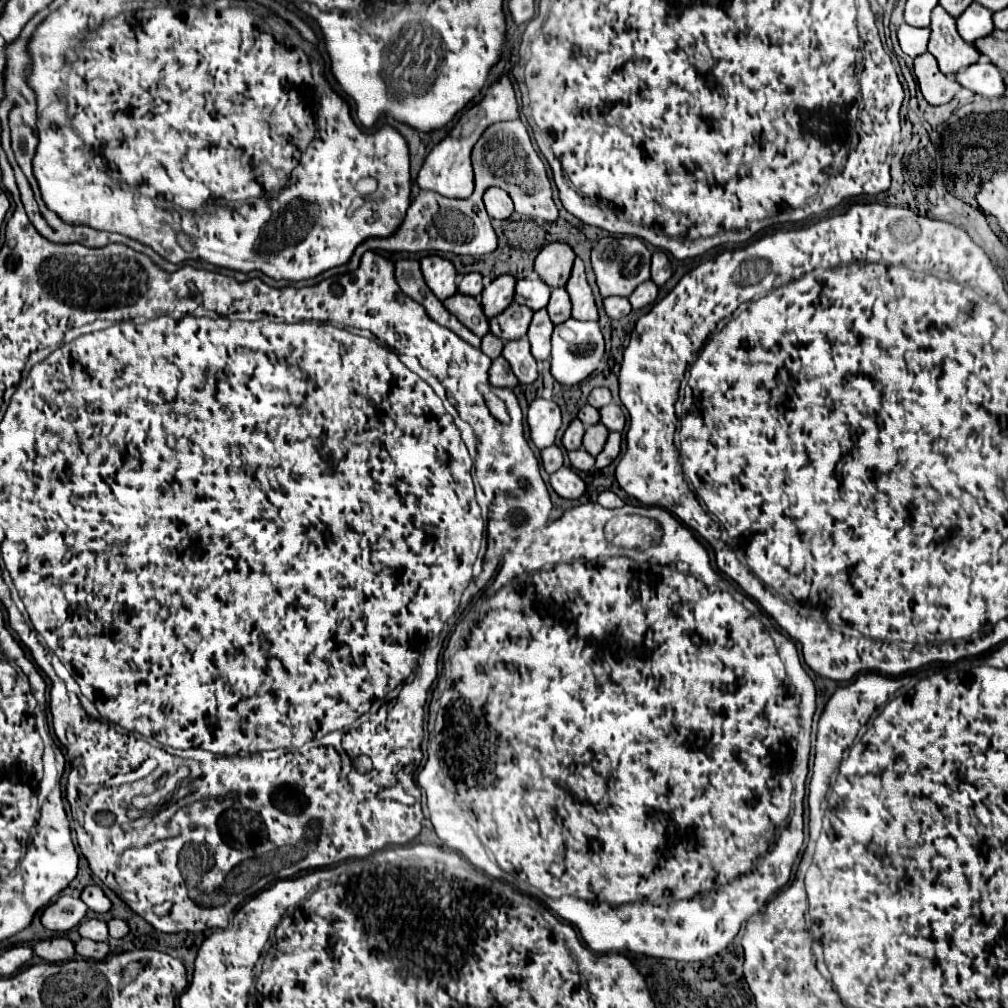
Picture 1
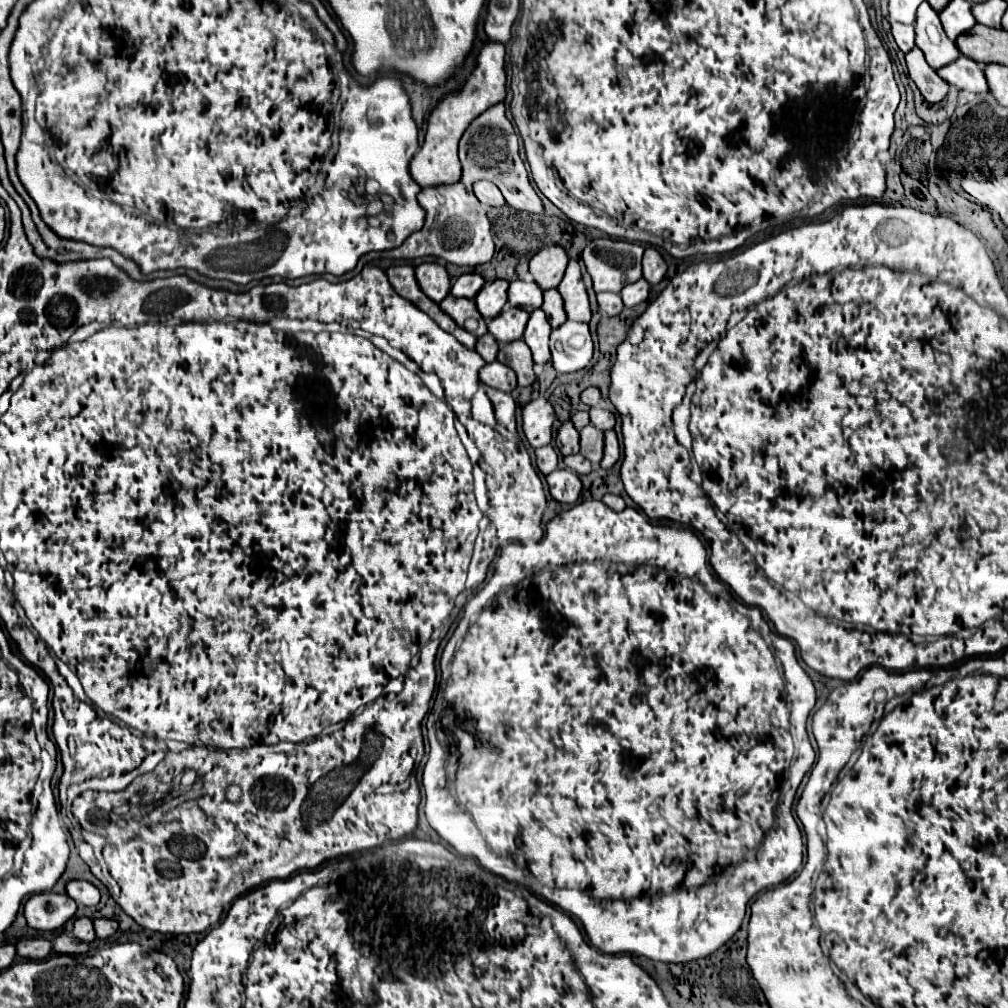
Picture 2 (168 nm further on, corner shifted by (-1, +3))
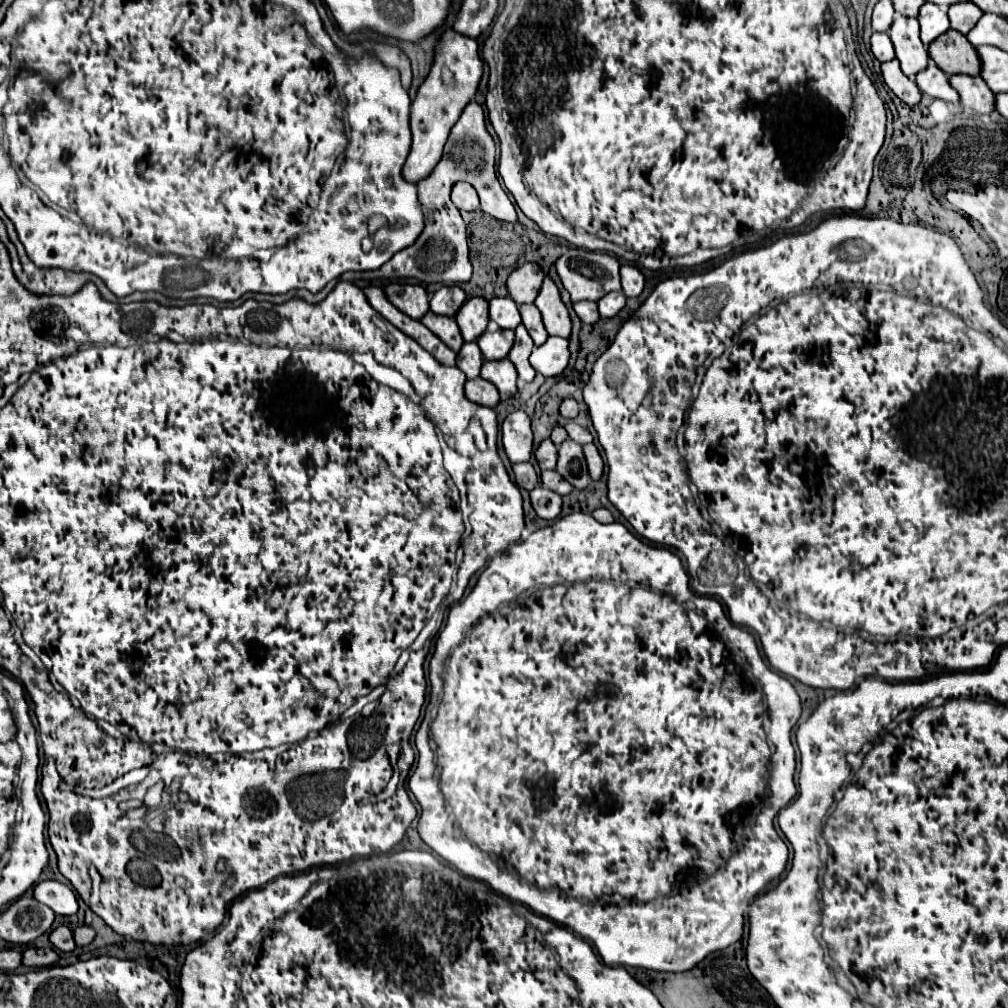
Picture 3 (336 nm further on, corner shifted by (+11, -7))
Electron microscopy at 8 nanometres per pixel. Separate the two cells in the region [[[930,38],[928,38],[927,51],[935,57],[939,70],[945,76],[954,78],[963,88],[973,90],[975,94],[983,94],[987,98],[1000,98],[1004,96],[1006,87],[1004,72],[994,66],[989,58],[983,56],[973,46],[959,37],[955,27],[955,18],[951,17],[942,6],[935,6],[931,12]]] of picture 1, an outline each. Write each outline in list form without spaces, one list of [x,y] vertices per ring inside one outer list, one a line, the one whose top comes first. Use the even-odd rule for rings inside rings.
[[[935,6],[931,12],[930,38],[927,51],[935,57],[939,70],[945,76],[954,77],[962,68],[975,64],[982,56],[973,46],[959,37],[955,27],[955,18],[942,6]]]
[[[982,55],[975,64],[958,70],[953,78],[960,86],[973,90],[975,94],[983,94],[987,98],[1000,98],[1006,92],[1004,75],[1000,68]]]

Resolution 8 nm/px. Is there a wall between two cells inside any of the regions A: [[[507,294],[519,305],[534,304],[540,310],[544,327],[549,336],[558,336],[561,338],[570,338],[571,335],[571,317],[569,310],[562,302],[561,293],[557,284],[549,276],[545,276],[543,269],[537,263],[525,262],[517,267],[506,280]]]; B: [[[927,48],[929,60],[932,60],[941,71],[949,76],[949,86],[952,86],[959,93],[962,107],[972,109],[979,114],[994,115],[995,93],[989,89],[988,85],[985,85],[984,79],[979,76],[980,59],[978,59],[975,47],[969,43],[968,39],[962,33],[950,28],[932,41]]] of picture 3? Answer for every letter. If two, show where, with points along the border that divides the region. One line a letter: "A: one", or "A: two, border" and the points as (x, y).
A: two, border (545, 276), (540, 282), (540, 287), (533, 303)
B: two, border (978, 75), (956, 73), (949, 76)

